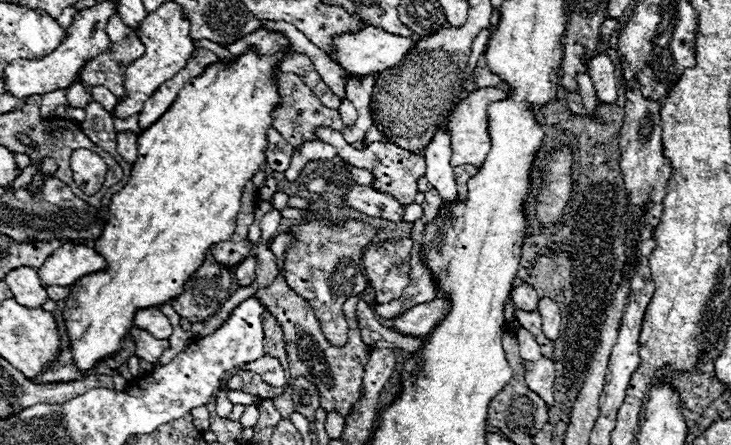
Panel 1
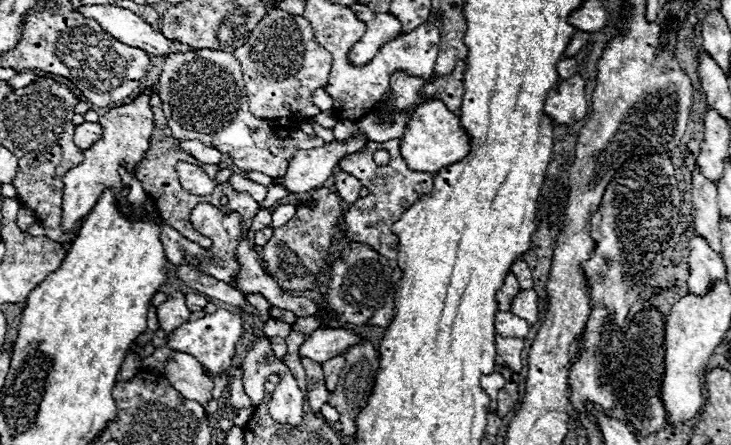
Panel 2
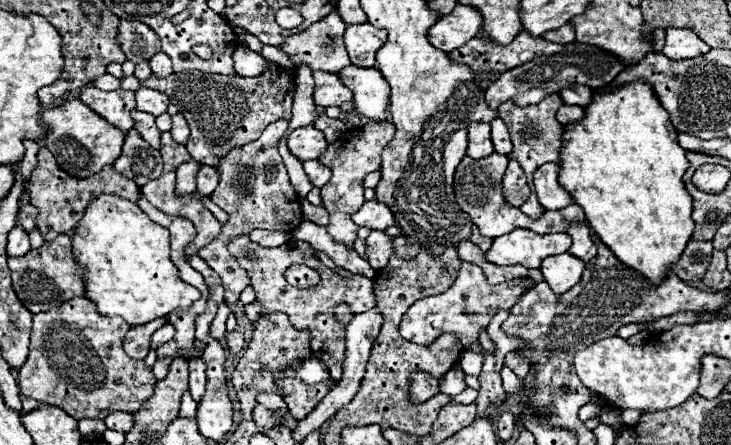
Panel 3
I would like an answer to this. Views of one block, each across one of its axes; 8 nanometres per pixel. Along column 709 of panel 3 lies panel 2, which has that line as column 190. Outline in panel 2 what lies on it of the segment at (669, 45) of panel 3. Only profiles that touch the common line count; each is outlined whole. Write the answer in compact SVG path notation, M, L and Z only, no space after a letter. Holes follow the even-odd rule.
M102 4L102 6L80 6L76 8L86 18L94 18L108 34L112 34L116 40L140 48L148 52L150 56L168 56L172 52L188 52L194 50L188 44L168 40L162 32L152 30L148 22L138 18L134 12L112 6L112 4Z

